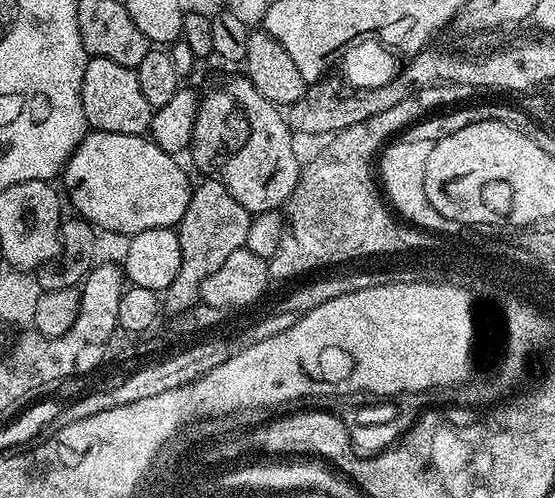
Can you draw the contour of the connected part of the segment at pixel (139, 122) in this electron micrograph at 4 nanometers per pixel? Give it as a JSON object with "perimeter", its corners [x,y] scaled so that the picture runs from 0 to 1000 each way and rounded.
{"perimeter":[[[160,114],[148,151],[148,223],[160,253],[184,267],[213,271],[259,271],[274,257],[276,217],[263,207],[256,175],[249,175],[249,151],[241,139],[220,135],[198,118]]]}

